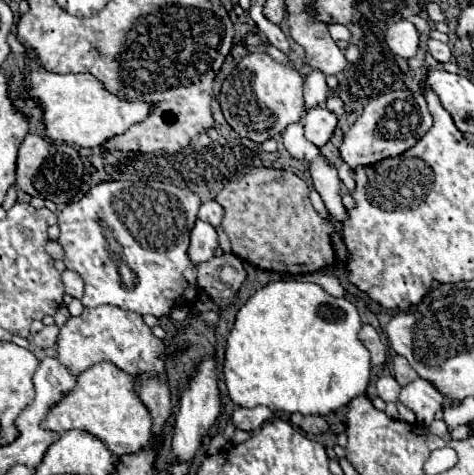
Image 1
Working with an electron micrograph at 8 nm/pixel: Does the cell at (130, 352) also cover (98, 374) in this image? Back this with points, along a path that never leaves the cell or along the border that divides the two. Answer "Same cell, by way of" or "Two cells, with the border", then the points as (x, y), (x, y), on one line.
Two cells, with the border (76, 376), (79, 376), (83, 371), (97, 363), (111, 362), (132, 377), (135, 393), (146, 408)

